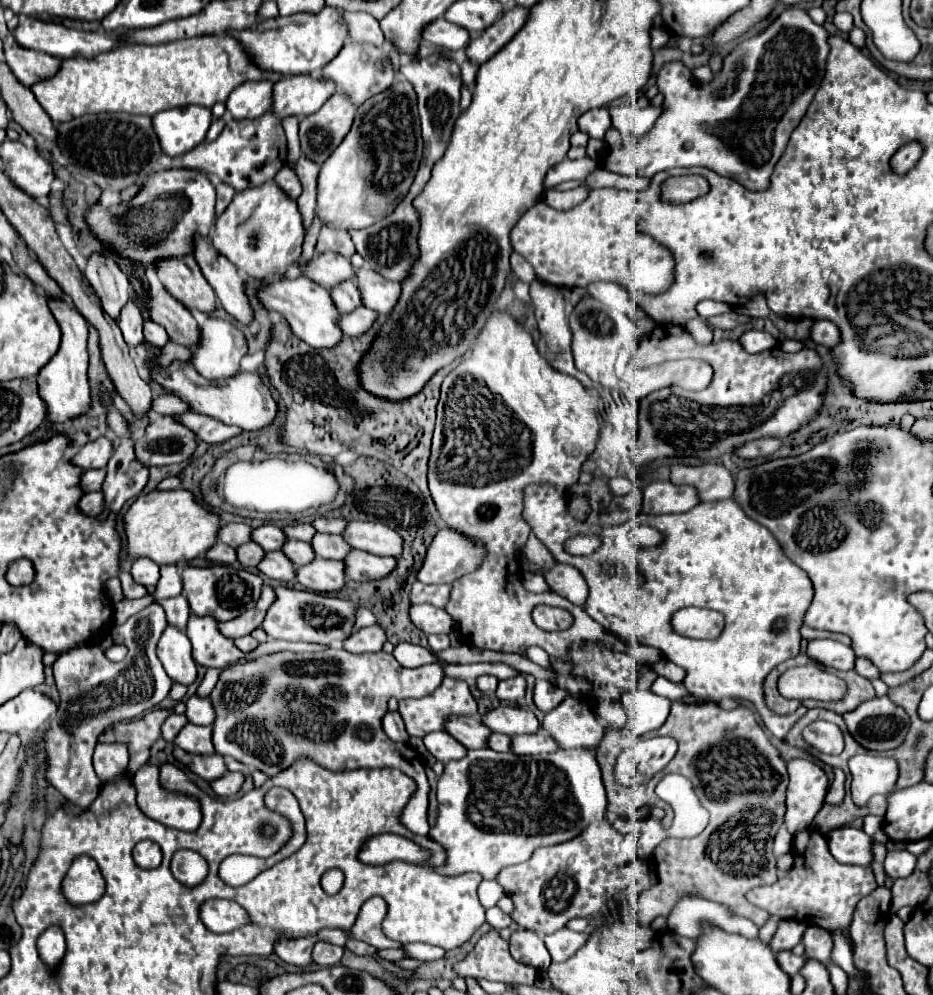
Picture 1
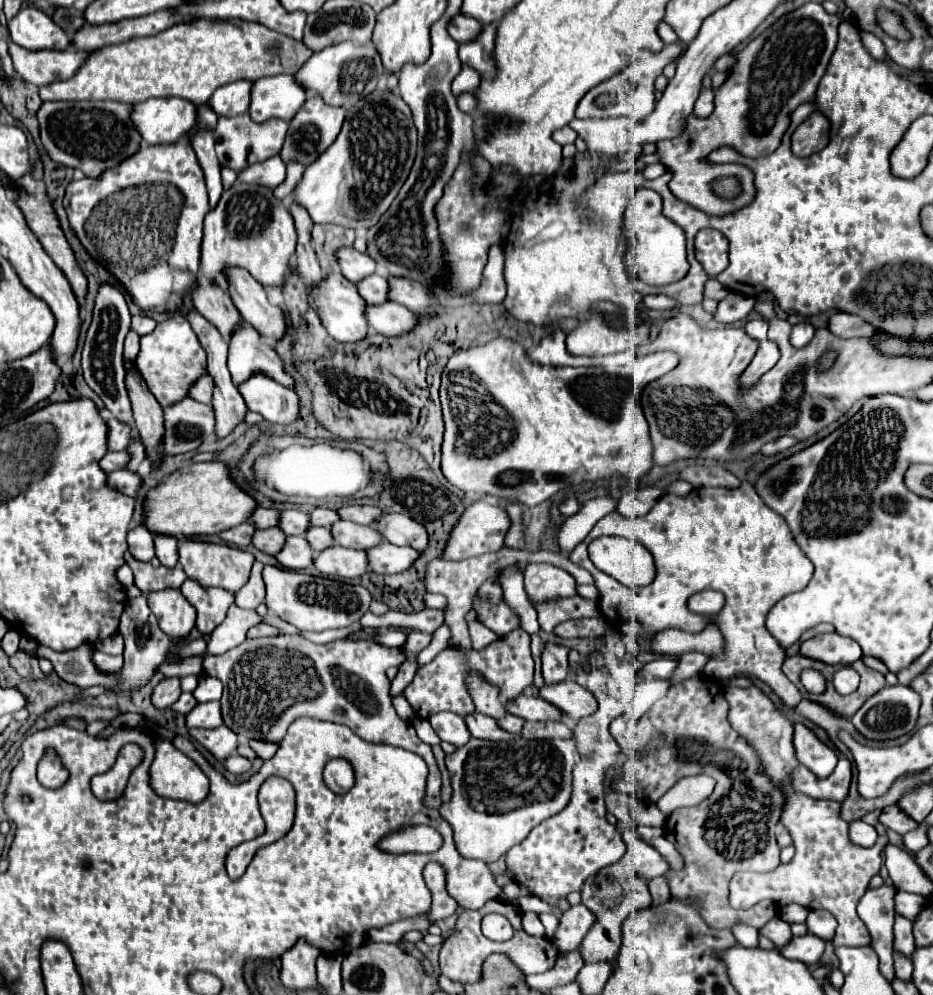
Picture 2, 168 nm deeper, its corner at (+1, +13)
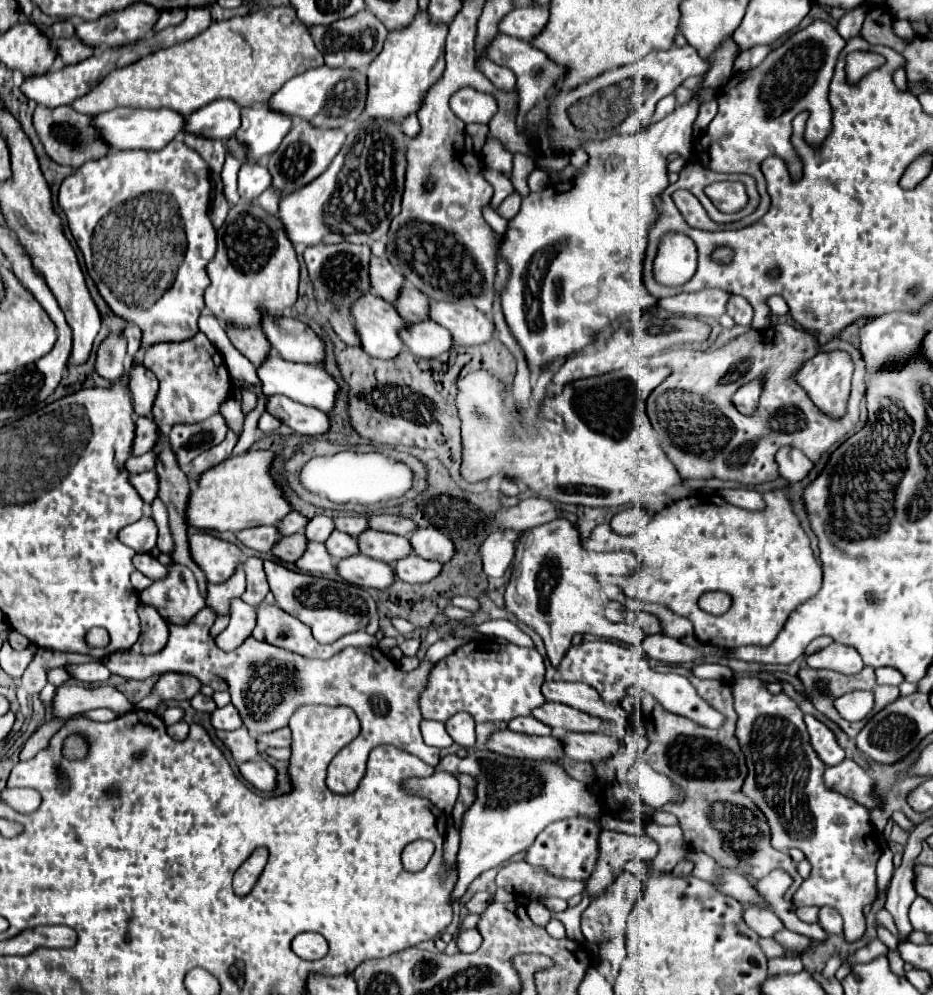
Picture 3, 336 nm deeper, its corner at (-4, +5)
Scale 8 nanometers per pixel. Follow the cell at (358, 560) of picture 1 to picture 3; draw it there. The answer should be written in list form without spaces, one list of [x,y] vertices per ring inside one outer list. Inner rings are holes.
[[[409,555],[395,565],[395,575],[405,583],[427,583],[435,579],[441,571],[443,563],[439,561],[427,561],[419,555]]]

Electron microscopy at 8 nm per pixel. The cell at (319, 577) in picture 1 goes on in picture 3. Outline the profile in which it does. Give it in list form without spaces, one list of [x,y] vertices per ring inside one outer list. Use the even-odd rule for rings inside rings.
[[[363,553],[339,561],[337,571],[349,583],[365,589],[387,589],[395,581],[395,571],[391,565],[365,557]]]

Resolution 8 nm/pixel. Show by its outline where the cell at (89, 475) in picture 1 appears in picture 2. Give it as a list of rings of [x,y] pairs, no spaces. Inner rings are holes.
[[[124,451],[122,453],[106,453],[100,459],[100,467],[102,467],[102,471],[110,473],[110,471],[122,469],[126,465],[126,461],[128,461],[128,453],[124,453]]]

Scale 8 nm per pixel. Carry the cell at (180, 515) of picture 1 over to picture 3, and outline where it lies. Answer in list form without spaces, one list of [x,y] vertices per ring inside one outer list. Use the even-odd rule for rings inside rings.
[[[269,449],[245,451],[243,455],[229,457],[217,467],[205,471],[197,481],[197,489],[189,497],[187,523],[199,529],[215,531],[241,531],[247,527],[275,525],[291,513],[291,505],[285,499],[283,489],[275,483],[271,475],[273,459],[277,453]]]

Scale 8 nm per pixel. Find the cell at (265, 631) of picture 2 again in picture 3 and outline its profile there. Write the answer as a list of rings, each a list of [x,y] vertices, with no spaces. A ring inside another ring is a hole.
[[[259,605],[259,609],[257,609],[257,625],[253,629],[253,637],[259,639],[259,641],[267,641],[267,643],[271,643],[275,647],[283,647],[287,651],[293,651],[297,655],[311,657],[311,659],[329,659],[331,655],[339,653],[339,651],[348,646],[375,647],[377,645],[376,637],[362,630],[347,634],[334,643],[331,643],[331,645],[321,645],[321,643],[317,643],[313,639],[311,629],[305,623],[301,623],[299,619],[283,613],[283,609],[279,609],[277,605]]]

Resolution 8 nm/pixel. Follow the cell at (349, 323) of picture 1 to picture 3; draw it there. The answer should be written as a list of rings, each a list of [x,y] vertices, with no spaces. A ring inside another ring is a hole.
[[[423,321],[407,327],[401,333],[401,339],[407,351],[425,359],[435,359],[455,347],[453,335],[435,321]]]

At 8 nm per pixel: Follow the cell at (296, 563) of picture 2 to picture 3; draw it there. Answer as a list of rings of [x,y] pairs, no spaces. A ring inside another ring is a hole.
[[[311,541],[303,557],[297,561],[297,567],[311,575],[325,575],[325,573],[335,571],[335,561],[331,559],[325,543]]]

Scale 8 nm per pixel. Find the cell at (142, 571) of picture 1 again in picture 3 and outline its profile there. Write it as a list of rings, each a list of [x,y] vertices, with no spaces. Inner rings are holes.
[[[141,517],[139,521],[123,527],[119,531],[119,541],[137,553],[151,553],[157,545],[157,527],[151,517]]]

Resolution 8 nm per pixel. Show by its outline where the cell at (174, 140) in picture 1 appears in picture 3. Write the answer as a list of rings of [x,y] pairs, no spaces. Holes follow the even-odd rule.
[[[125,107],[99,113],[97,117],[91,119],[91,125],[97,129],[99,137],[103,137],[105,145],[113,149],[151,149],[151,151],[159,151],[171,139],[175,139],[179,131],[183,131],[183,123],[185,117],[169,109],[125,109]]]

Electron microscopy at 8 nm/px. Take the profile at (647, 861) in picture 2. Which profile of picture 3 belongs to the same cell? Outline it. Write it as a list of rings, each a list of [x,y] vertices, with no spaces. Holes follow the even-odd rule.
[[[601,831],[599,835],[599,863],[595,865],[593,875],[587,879],[585,893],[597,897],[601,895],[607,885],[611,885],[619,873],[621,867],[631,859],[653,859],[659,851],[659,845],[655,839],[643,835],[625,835],[617,831]]]

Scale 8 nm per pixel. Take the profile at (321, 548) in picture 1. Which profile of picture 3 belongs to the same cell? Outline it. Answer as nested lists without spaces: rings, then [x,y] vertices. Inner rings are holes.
[[[367,529],[357,539],[359,539],[359,549],[361,549],[363,555],[379,559],[379,561],[385,561],[389,565],[393,565],[399,559],[413,553],[409,537]]]

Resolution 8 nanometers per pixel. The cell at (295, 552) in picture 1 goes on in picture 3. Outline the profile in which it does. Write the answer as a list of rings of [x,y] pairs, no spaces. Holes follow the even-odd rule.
[[[333,531],[331,537],[325,541],[331,557],[335,561],[341,561],[345,557],[351,557],[351,555],[357,555],[359,553],[359,547],[357,547],[357,539],[347,535],[347,533],[341,533],[341,531]]]

